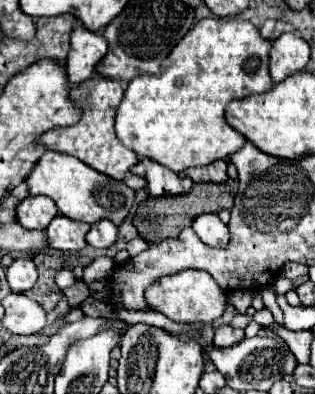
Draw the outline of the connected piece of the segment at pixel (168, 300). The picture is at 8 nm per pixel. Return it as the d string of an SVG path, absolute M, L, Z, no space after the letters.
M186 269L158 279L152 287L148 287L146 301L154 311L164 313L168 319L176 323L194 323L194 321L212 323L226 311L228 305L228 297L222 291L222 287L216 285L212 275L200 269Z

